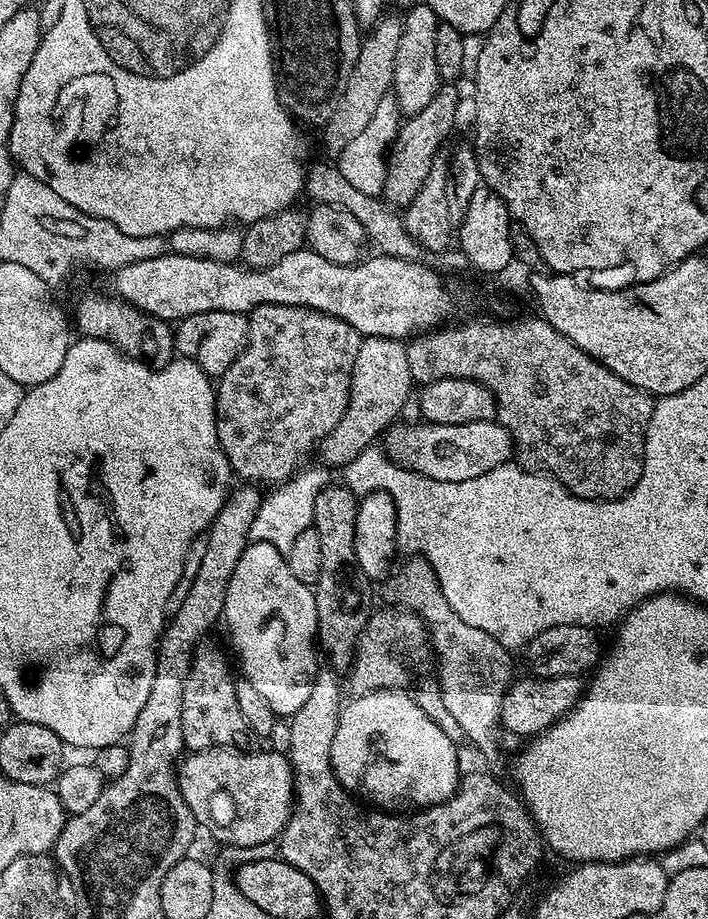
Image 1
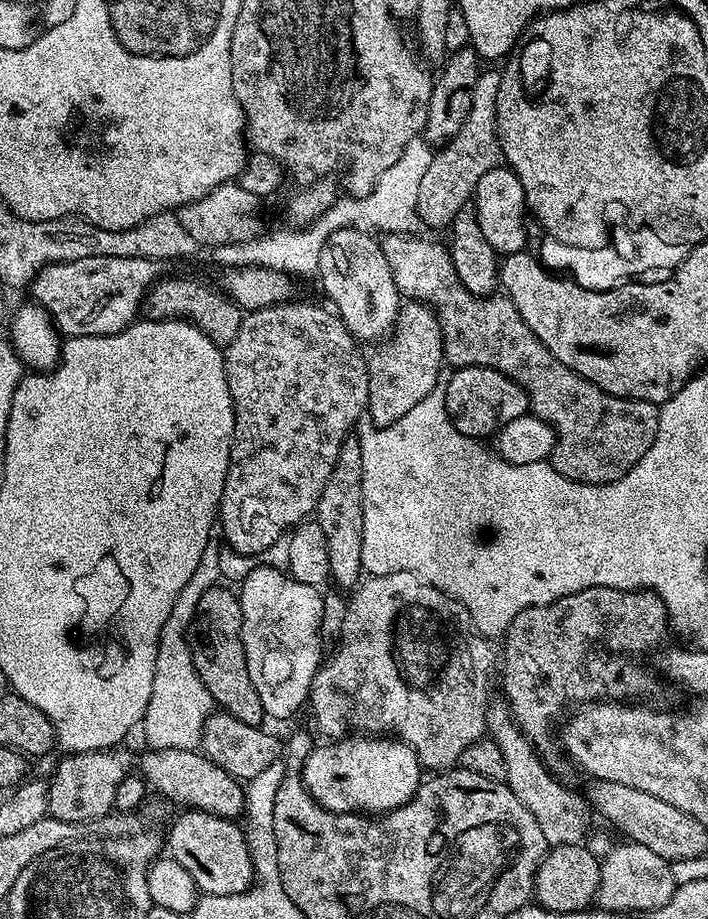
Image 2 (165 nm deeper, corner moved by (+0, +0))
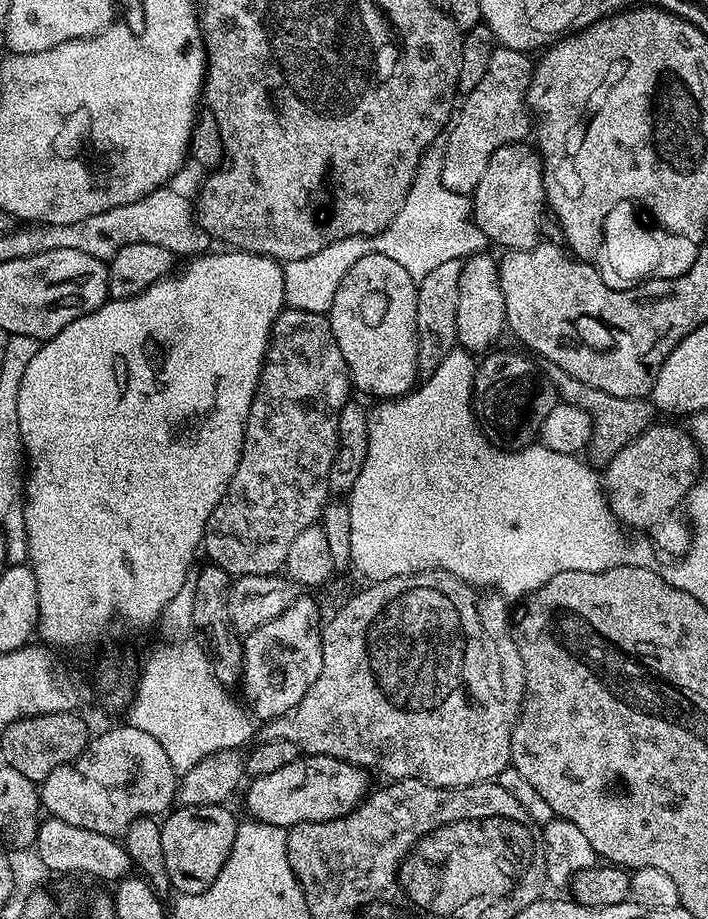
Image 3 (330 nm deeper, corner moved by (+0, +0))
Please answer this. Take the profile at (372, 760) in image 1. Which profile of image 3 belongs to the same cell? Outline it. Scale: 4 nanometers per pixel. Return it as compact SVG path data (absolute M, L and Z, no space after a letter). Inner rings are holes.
M301 755L294 762L274 770L274 774L257 776L248 788L249 817L261 824L290 829L302 822L337 820L352 812L369 795L369 773L356 764L347 764L333 756Z

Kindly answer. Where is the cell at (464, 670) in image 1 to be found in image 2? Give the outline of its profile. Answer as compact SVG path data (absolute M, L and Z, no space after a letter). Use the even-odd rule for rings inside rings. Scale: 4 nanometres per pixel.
M493 703L488 709L487 735L497 744L505 764L503 783L534 814L534 822L542 829L542 838L550 846L558 844L578 844L588 832L588 814L590 807L588 801L579 791L571 792L560 780L551 776L549 765L545 764L541 753L537 752L532 741L525 736L522 729L516 724L512 716L512 709L507 703Z

